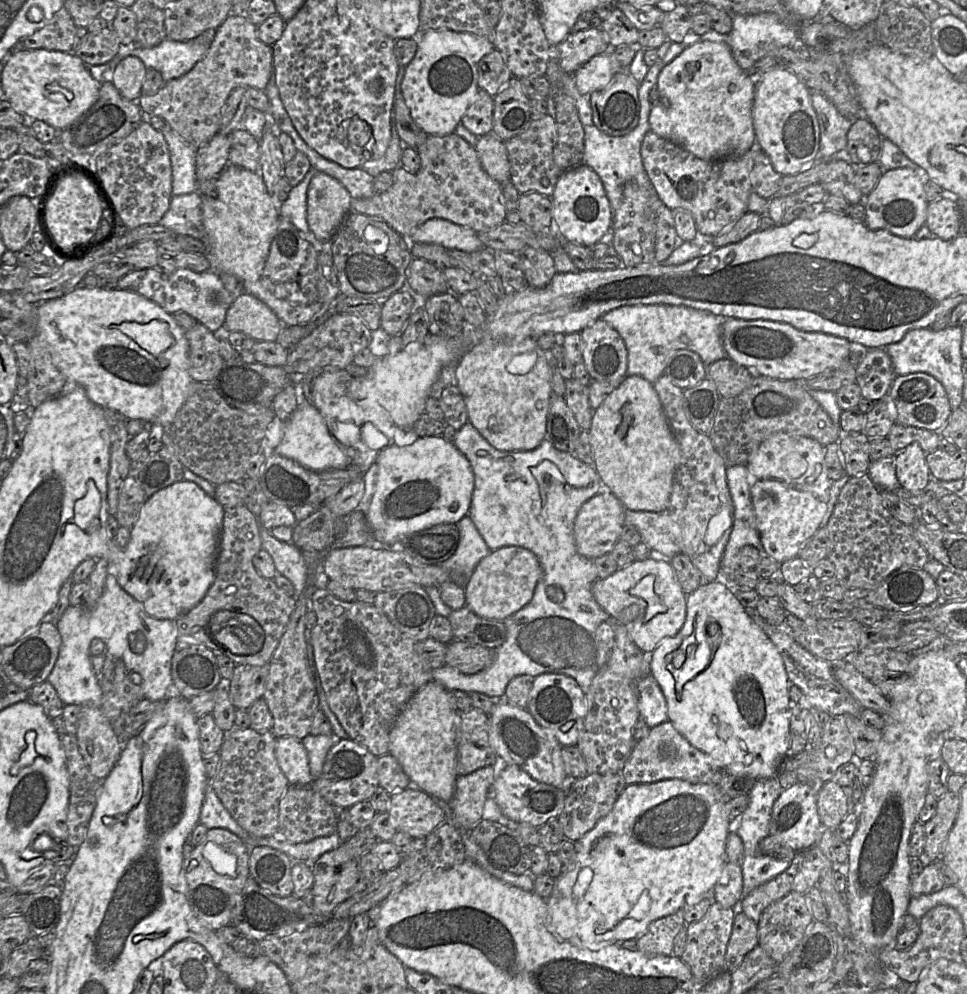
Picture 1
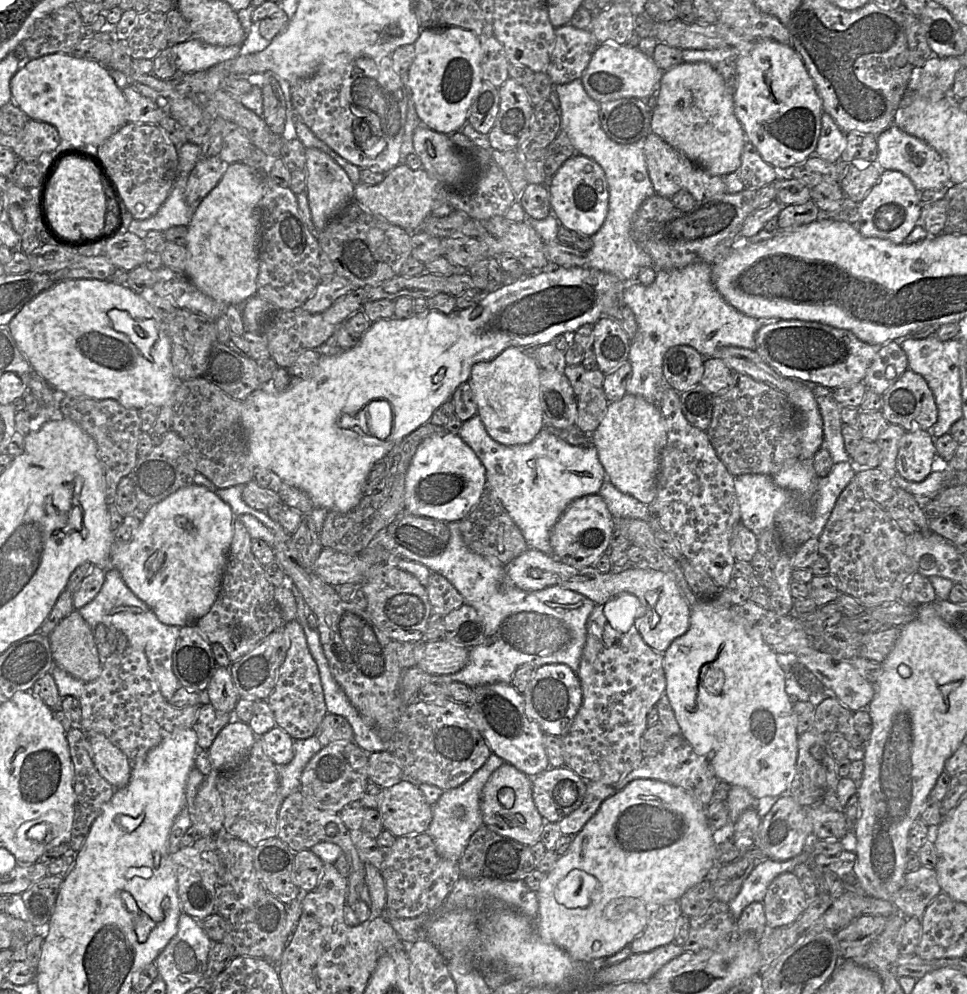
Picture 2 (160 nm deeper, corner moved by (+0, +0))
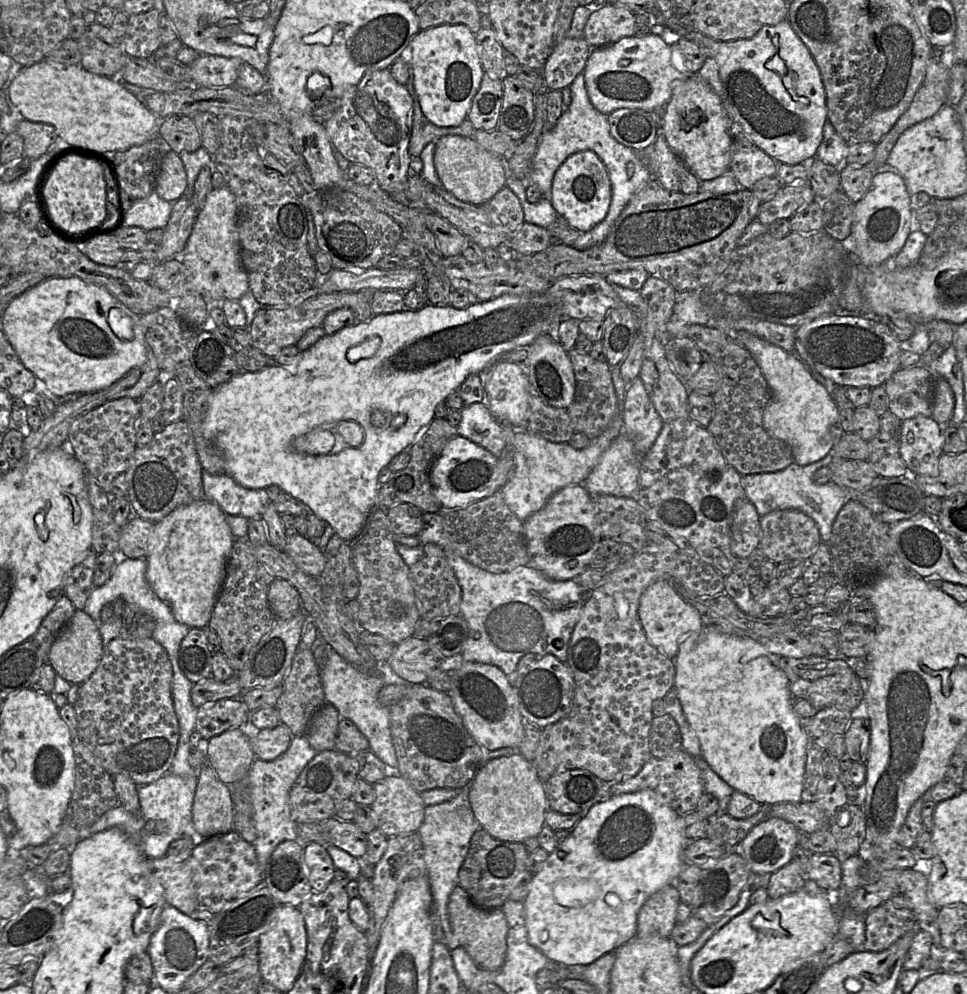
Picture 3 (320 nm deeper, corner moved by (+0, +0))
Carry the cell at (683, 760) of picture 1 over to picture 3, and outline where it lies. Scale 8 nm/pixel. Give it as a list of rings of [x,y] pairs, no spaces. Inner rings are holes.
[[[680,749],[664,758],[651,757],[634,776],[613,782],[609,786],[610,796],[651,789],[661,795],[665,802],[680,816],[694,812],[700,797],[705,792],[702,775],[695,757]]]

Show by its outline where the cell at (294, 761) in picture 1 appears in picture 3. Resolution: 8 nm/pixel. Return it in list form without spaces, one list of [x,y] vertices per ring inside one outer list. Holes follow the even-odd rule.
[[[279,723],[274,728],[258,729],[258,733],[253,736],[251,733],[245,733],[251,740],[251,747],[256,759],[263,761],[272,761],[282,755],[289,747],[292,739],[292,733],[289,727]]]

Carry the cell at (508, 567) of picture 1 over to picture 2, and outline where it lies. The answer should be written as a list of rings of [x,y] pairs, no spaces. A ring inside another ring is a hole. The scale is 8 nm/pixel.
[[[530,548],[505,565],[505,568],[508,580],[519,589],[527,592],[539,591],[549,586],[561,586],[587,597],[597,605],[604,605],[619,594],[636,596],[645,609],[645,614],[637,620],[637,630],[643,641],[658,653],[664,653],[670,644],[684,635],[690,627],[691,606],[679,590],[673,577],[662,571],[651,568],[629,568],[622,571],[612,570],[609,573],[602,574],[593,567],[576,569],[552,556]]]

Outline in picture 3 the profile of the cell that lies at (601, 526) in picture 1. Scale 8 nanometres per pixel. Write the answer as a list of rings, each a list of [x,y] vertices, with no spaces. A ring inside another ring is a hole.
[[[582,485],[566,486],[551,496],[545,506],[523,522],[531,566],[551,580],[578,577],[597,553],[602,536],[597,531],[591,495]]]

